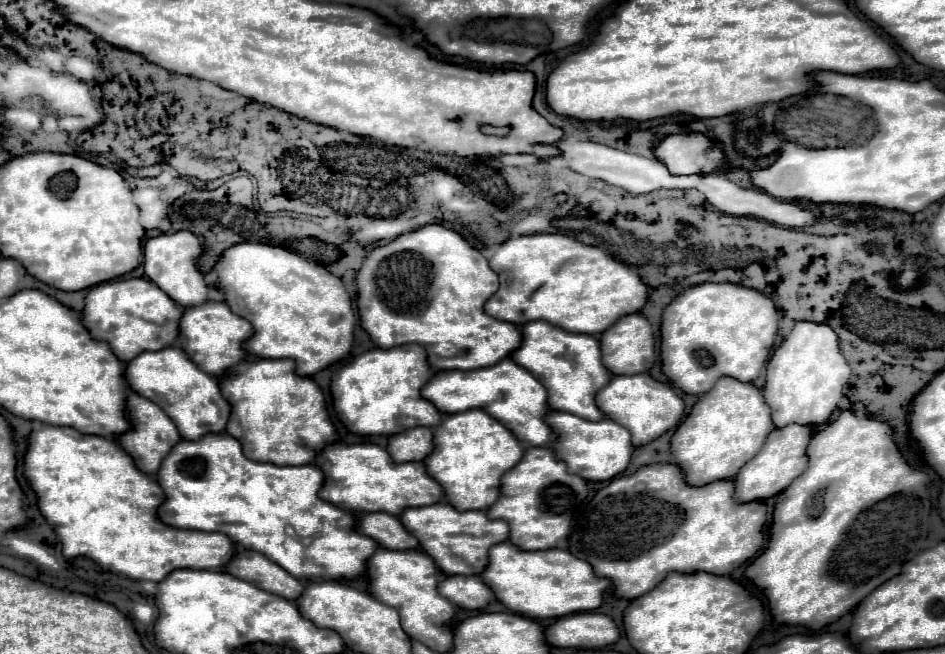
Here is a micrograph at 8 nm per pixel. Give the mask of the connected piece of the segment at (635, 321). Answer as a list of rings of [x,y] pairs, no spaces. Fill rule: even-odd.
[[[630,313],[618,319],[614,327],[608,327],[600,333],[600,347],[602,347],[602,363],[612,375],[636,375],[646,373],[654,365],[654,337],[652,327],[646,317],[640,313]]]

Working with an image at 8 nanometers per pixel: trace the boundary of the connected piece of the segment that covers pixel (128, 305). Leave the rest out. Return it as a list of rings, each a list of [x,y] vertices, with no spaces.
[[[118,279],[88,289],[82,311],[82,325],[98,341],[106,341],[114,355],[128,363],[140,351],[158,351],[170,347],[178,337],[178,319],[182,309],[152,281]]]

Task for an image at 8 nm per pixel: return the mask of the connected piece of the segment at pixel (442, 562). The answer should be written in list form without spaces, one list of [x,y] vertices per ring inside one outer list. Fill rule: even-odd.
[[[444,501],[430,507],[410,507],[402,511],[400,521],[444,575],[480,575],[488,563],[488,549],[508,539],[504,521],[492,521],[484,511],[456,511]]]

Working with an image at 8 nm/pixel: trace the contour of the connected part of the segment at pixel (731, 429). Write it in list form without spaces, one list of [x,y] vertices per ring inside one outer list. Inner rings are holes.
[[[722,377],[706,395],[698,399],[690,415],[676,427],[670,439],[670,453],[674,455],[674,463],[682,467],[686,483],[690,483],[692,487],[702,487],[702,483],[712,483],[718,479],[734,479],[740,467],[762,449],[762,443],[766,441],[766,435],[772,429],[774,423],[770,417],[770,407],[766,405],[762,393],[752,383],[740,383],[732,377]]]

